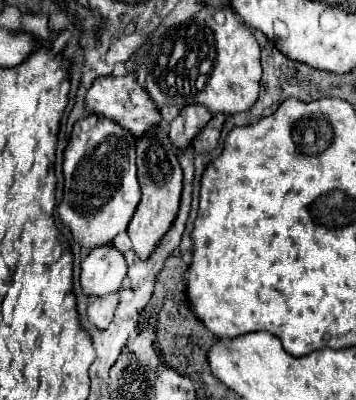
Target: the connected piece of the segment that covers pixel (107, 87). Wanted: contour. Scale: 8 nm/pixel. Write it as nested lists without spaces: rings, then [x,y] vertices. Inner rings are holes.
[[[126,74],[120,78],[112,78],[112,76],[98,78],[86,94],[86,108],[92,114],[104,114],[106,118],[118,122],[120,126],[130,130],[136,138],[142,138],[152,126],[160,124],[160,120],[162,120],[156,104],[148,96],[148,92],[136,82],[134,74]]]

